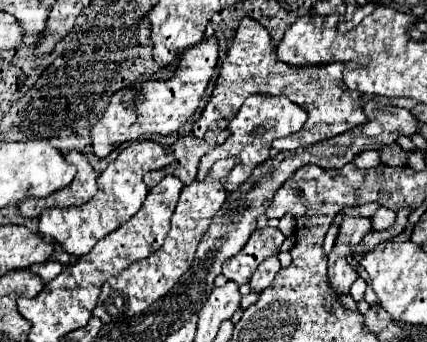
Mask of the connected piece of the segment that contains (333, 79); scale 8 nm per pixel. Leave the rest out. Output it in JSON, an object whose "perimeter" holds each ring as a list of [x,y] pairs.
{"perimeter":[[[243,17],[235,31],[233,47],[229,49],[225,61],[221,63],[219,77],[207,107],[203,109],[201,117],[193,123],[193,135],[203,137],[209,129],[223,131],[231,123],[231,119],[241,109],[243,101],[249,95],[265,93],[265,95],[285,95],[289,101],[297,103],[301,109],[307,111],[307,125],[291,135],[273,141],[277,151],[295,151],[297,147],[307,147],[335,135],[341,135],[357,125],[363,125],[367,117],[363,115],[363,99],[359,91],[347,89],[343,83],[345,63],[331,63],[331,65],[313,65],[313,67],[291,67],[277,59],[273,53],[273,43],[263,25],[259,25],[251,17]]]}

